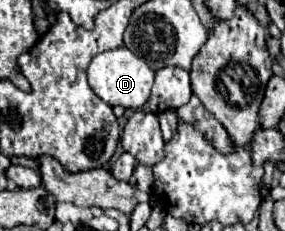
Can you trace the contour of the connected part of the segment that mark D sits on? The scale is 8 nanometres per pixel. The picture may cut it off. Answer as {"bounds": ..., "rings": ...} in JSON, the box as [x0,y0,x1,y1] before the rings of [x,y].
{"bounds":[87,46,155,110],"rings":[[[125,46],[97,54],[91,60],[89,70],[87,70],[89,86],[101,100],[105,100],[111,106],[123,106],[123,108],[133,108],[133,110],[141,108],[149,100],[151,86],[153,86],[153,74],[155,72]]]}

